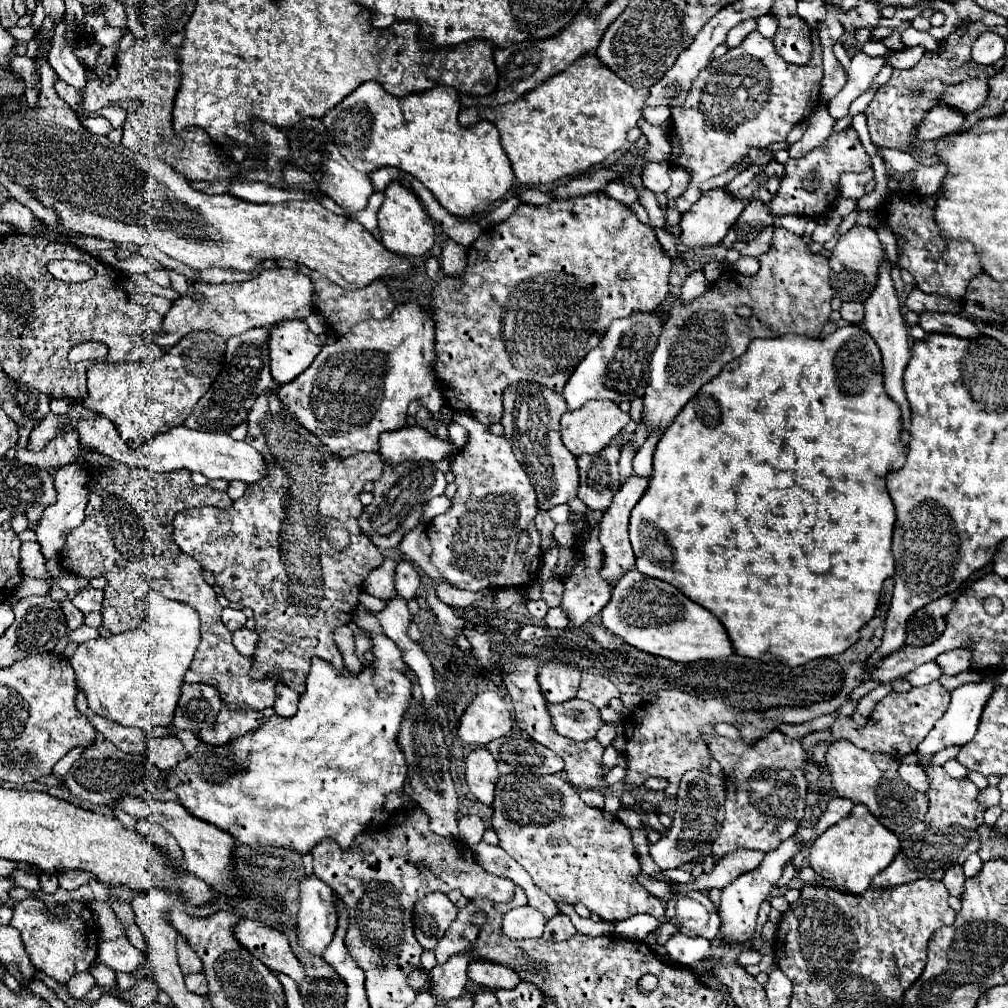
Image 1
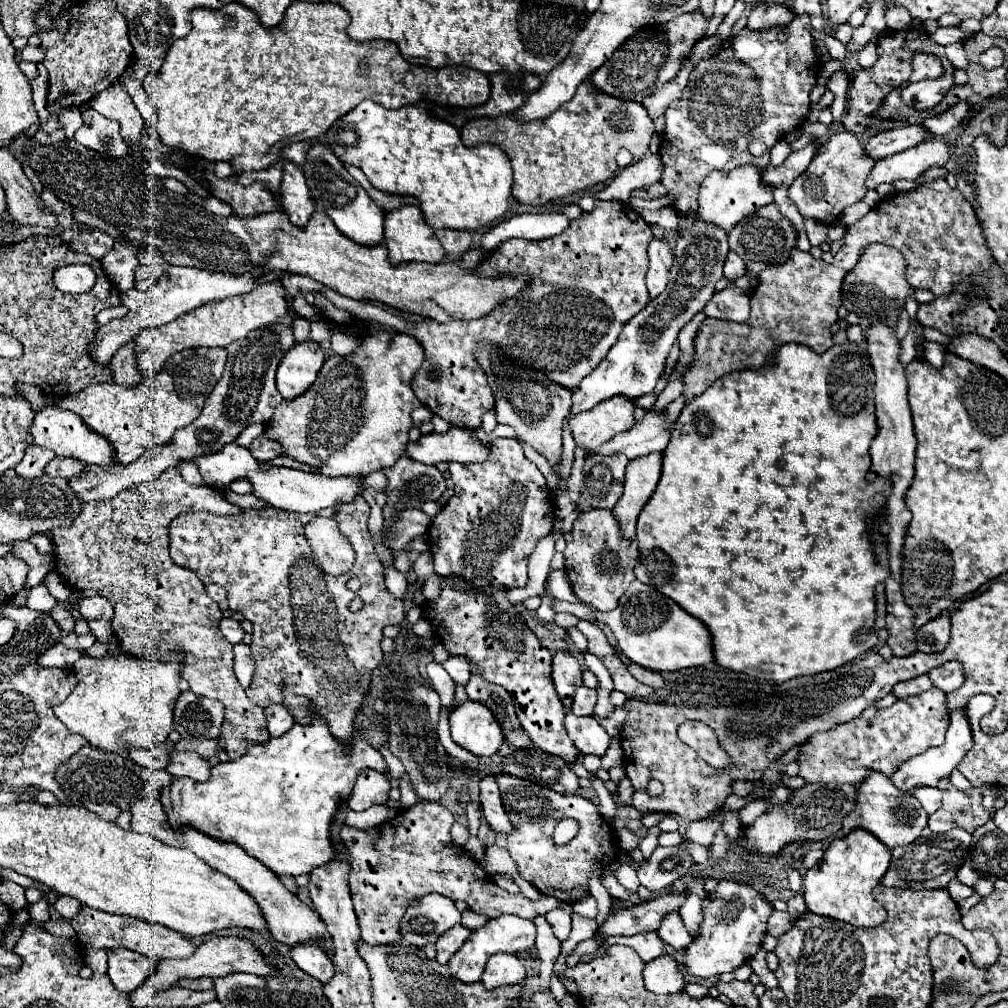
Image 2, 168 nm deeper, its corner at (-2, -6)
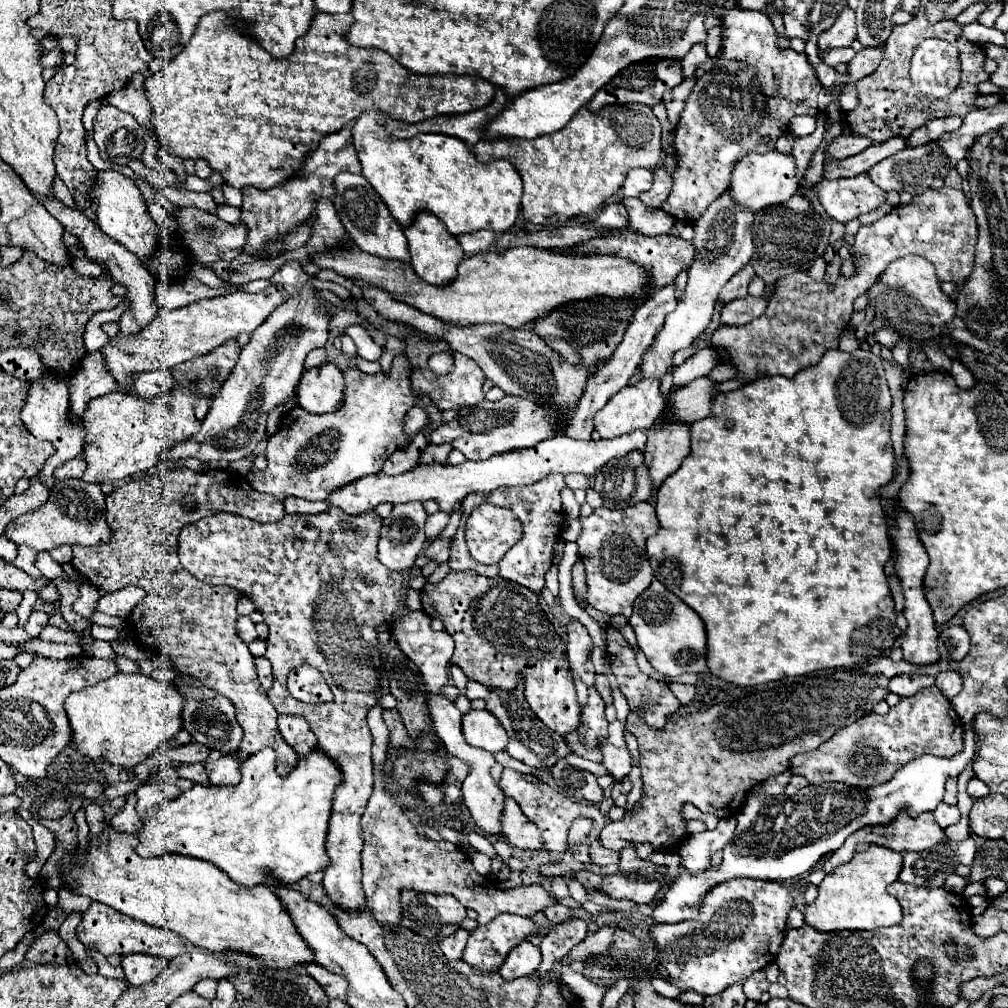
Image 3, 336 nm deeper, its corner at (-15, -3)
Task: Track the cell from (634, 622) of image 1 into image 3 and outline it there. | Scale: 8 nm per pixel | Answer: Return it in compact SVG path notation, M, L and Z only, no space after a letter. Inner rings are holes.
M654 580L640 598L634 602L634 612L630 616L630 626L636 634L638 646L648 658L648 662L664 676L678 676L684 672L706 672L706 634L700 616L666 590L658 580Z

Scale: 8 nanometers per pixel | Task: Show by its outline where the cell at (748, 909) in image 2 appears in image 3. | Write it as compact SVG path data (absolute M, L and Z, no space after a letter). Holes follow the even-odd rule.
M736 880L736 882L714 886L706 894L702 908L694 920L650 926L650 936L654 940L656 962L658 962L654 970L660 978L674 984L682 992L694 990L700 996L720 994L732 984L742 984L750 974L774 962L786 934L786 920L792 906L794 906L794 898L790 896L788 888L780 882Z

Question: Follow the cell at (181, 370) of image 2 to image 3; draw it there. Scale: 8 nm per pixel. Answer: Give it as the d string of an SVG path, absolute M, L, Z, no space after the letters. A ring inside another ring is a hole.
M172 390L168 398L144 400L136 394L110 392L100 398L92 398L88 406L88 414L84 414L84 450L82 458L86 462L86 470L82 480L90 484L114 484L116 480L124 480L136 472L144 472L154 466L162 454L172 450L178 442L190 440L210 408L208 398L200 398L190 390Z

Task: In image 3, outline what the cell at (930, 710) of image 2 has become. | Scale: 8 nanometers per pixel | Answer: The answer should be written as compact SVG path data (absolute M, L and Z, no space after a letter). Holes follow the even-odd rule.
M932 686L920 690L910 698L900 698L900 702L884 716L874 712L866 714L854 724L838 730L816 750L792 756L788 764L792 774L804 776L810 784L842 782L852 788L870 788L892 780L896 770L900 770L920 754L942 758L956 756L964 748L962 736L964 724L954 714L950 702L940 696L940 690Z

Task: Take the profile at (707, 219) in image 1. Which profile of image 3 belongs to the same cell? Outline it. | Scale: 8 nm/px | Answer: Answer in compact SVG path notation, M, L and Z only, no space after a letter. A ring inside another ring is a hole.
M772 150L766 154L748 154L746 158L742 158L734 166L730 192L732 192L732 198L736 198L740 206L756 212L770 204L788 202L788 198L792 198L792 194L798 192L798 186L800 182L796 178L796 162L792 154L782 154L778 150Z

